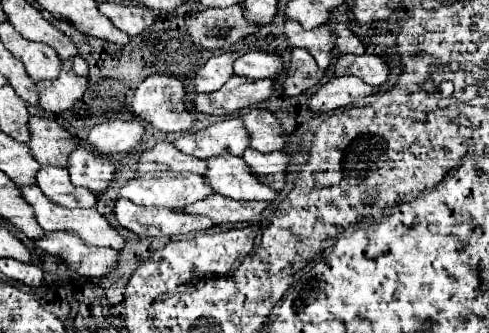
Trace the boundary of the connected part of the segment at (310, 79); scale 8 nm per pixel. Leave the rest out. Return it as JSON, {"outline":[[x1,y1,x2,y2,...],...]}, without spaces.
{"outline":[[292,49,292,59,284,81,284,93,288,97,300,95,306,89,318,85,322,77,324,77,324,71,316,65,314,57,310,57,306,49]]}

